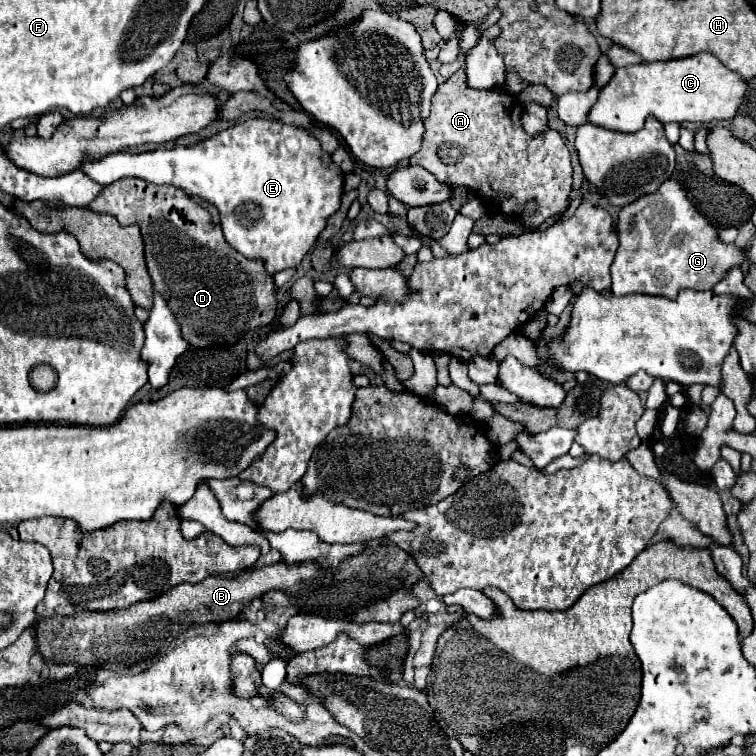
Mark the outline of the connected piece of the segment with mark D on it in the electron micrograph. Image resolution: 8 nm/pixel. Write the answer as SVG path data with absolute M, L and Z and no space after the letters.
M124 177L104 187L104 193L88 209L114 215L120 225L136 223L140 227L154 291L168 301L184 339L194 349L234 343L244 349L252 333L272 323L278 309L278 289L264 269L264 261L236 253L224 241L220 225L214 225L210 213L184 189Z

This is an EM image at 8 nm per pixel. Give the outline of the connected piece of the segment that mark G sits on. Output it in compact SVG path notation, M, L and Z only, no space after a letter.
M674 179L664 181L656 193L648 193L648 197L620 209L616 229L620 247L610 269L614 295L644 293L674 299L680 289L712 289L730 267L744 263L742 249L724 245L718 239L718 229L698 213Z

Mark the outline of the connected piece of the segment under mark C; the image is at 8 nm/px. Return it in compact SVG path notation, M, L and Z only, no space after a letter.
M698 53L672 61L628 65L616 69L616 75L602 89L596 105L590 109L588 121L622 133L640 131L648 115L656 115L662 123L728 121L740 109L746 85L748 83L744 77L726 69L712 53Z

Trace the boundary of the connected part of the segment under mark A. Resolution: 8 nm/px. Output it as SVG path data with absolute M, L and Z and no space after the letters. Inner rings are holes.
M460 69L442 85L438 85L432 97L430 115L424 121L426 133L422 149L414 157L410 157L410 163L428 169L440 183L452 187L464 185L472 189L486 203L488 209L514 219L524 229L536 229L548 217L560 215L568 209L572 191L572 165L570 151L564 145L560 133L554 129L546 129L542 135L528 135L522 127L522 113L524 105L502 87L488 91L468 87L468 77L464 75L464 69ZM528 201L536 201L536 211L530 219L522 219L522 209Z

